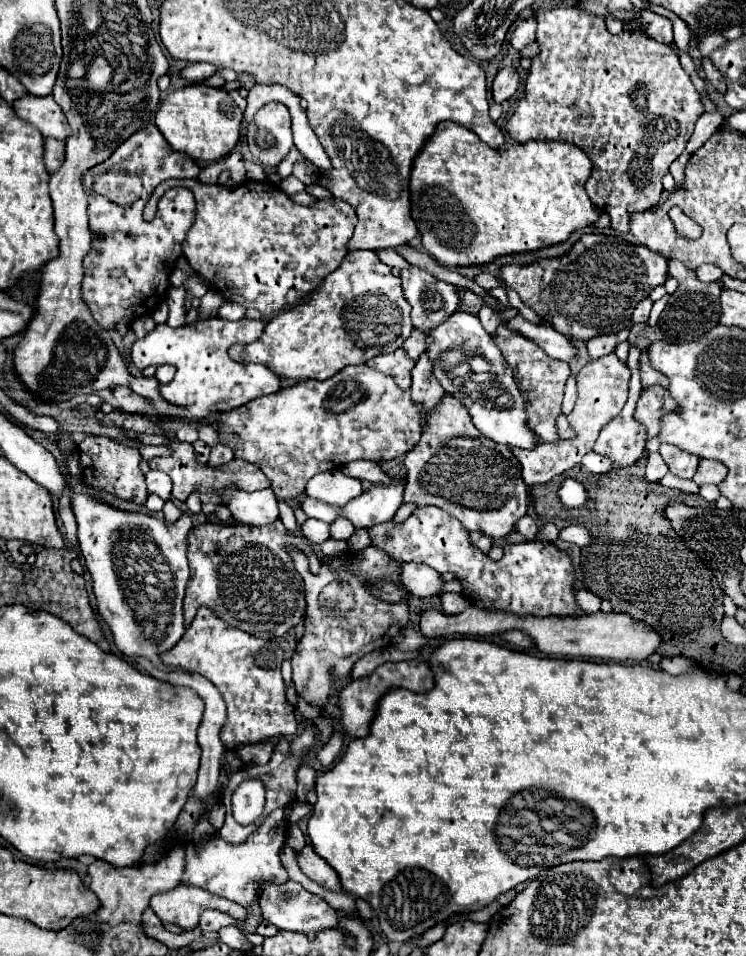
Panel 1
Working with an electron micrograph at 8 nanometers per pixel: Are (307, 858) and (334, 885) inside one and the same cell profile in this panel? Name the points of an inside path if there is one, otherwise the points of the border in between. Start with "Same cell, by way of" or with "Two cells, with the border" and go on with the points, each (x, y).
Same cell, by way of (331, 880)

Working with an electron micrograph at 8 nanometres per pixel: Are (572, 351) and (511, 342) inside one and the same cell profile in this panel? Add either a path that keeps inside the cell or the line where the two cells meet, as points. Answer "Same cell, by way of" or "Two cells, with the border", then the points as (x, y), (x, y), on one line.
Two cells, with the border (506, 322), (514, 332), (521, 333), (522, 336), (528, 337), (537, 343), (549, 357), (559, 361), (566, 361), (570, 364)

